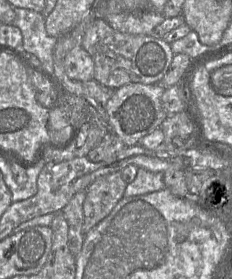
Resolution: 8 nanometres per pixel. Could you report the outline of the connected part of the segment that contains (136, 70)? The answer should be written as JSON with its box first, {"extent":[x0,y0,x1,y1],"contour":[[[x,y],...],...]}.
{"extent":[81,18,174,89],"contour":[[[96,18],[87,28],[81,45],[95,64],[94,79],[118,89],[130,83],[156,84],[166,75],[174,54],[171,44],[148,35],[132,35],[113,29],[104,18]]]}

